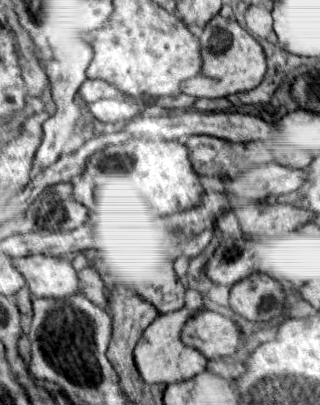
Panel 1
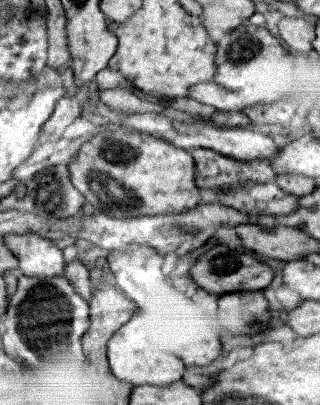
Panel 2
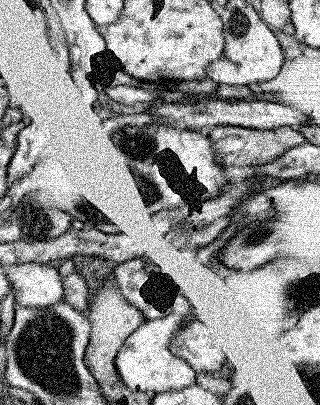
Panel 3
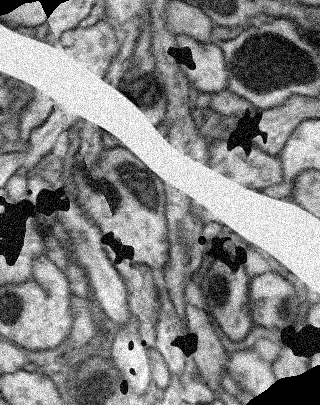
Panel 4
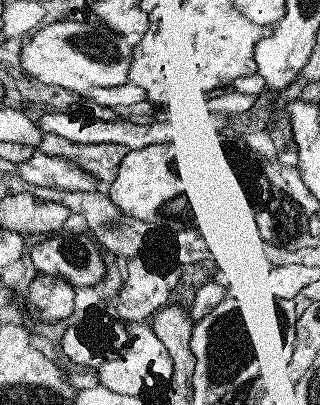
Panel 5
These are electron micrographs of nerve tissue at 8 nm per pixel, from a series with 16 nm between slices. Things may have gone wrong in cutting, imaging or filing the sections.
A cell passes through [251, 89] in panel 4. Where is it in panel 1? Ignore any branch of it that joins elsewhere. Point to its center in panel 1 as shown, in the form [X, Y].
[71, 340]

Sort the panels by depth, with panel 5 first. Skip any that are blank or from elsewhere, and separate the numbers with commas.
5, 2, 4, 1, 3

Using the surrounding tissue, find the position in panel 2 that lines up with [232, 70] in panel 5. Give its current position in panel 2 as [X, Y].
[128, 68]

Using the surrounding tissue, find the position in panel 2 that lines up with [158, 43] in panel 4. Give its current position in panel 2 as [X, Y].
[7, 217]

